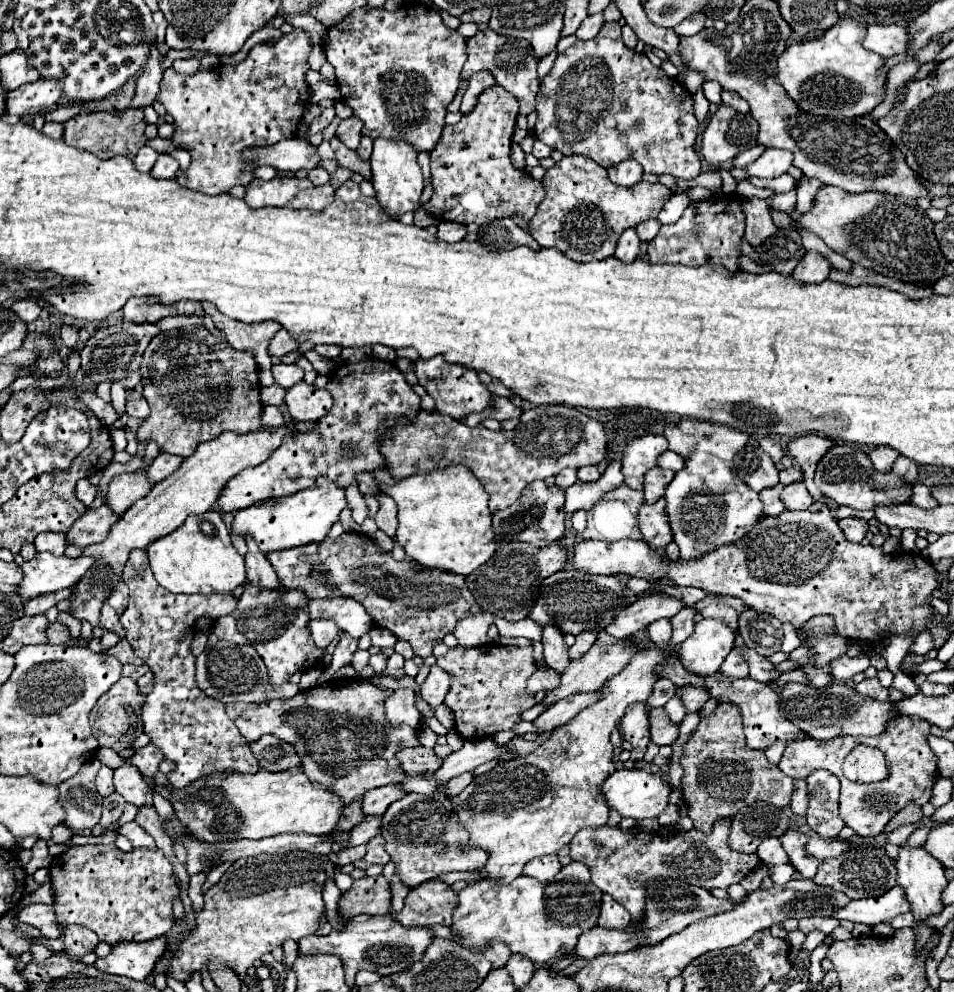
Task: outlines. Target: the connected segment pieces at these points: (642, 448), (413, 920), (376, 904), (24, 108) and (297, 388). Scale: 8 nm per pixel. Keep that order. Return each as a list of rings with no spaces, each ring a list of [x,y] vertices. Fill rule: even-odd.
[[[643,436],[635,438],[625,446],[621,458],[621,472],[625,476],[625,484],[635,490],[643,490],[643,476],[647,470],[657,466],[657,456],[667,450],[667,440],[663,436]]]
[[[425,882],[413,888],[405,898],[405,908],[397,920],[405,928],[421,928],[431,924],[451,924],[451,912],[457,906],[457,894],[443,882]]]
[[[383,874],[355,880],[353,886],[341,894],[339,900],[339,916],[343,922],[351,920],[357,914],[385,916],[389,908],[391,908],[391,888],[385,882]]]
[[[37,80],[31,84],[23,84],[15,90],[7,92],[5,112],[3,116],[15,116],[19,120],[29,118],[33,114],[41,114],[61,98],[61,86],[53,80]]]
[[[295,384],[285,394],[285,404],[293,420],[317,422],[331,410],[331,396],[325,388],[315,388],[311,384]]]

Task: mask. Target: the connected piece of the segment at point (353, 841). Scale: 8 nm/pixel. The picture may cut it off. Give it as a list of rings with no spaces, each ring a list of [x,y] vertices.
[[[367,816],[361,824],[357,824],[355,828],[351,828],[347,834],[349,834],[349,840],[347,840],[347,846],[357,846],[357,844],[365,844],[367,840],[371,840],[373,836],[379,834],[379,822],[381,818],[375,818],[375,816]]]

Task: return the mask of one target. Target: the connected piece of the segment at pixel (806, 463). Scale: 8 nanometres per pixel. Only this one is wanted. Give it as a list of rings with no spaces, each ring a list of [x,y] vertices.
[[[817,434],[793,438],[793,440],[787,444],[787,448],[791,448],[791,458],[793,458],[793,462],[798,462],[799,465],[801,465],[801,470],[803,470],[804,475],[804,484],[811,496],[820,501],[827,499],[827,506],[831,513],[835,513],[839,505],[819,491],[814,483],[814,473],[819,458],[821,458],[831,446],[833,446],[831,440],[825,440],[823,436],[817,436]]]

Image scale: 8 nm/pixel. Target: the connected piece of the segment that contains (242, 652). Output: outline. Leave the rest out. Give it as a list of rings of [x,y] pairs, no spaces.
[[[219,640],[215,646],[207,646],[197,656],[197,686],[211,698],[229,704],[229,702],[267,702],[273,698],[293,698],[299,692],[297,684],[271,684],[265,662],[249,644],[233,644]]]

